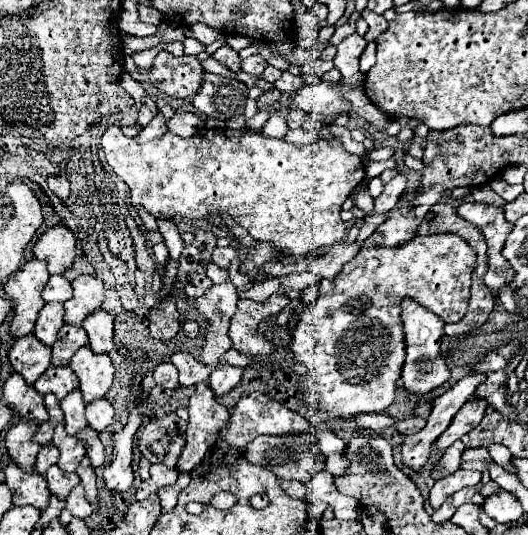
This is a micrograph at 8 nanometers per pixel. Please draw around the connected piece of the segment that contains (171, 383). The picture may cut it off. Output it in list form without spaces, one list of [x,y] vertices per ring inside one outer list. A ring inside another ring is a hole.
[[[160,363],[154,369],[154,381],[160,383],[160,387],[176,389],[178,387],[178,369],[172,363]]]

